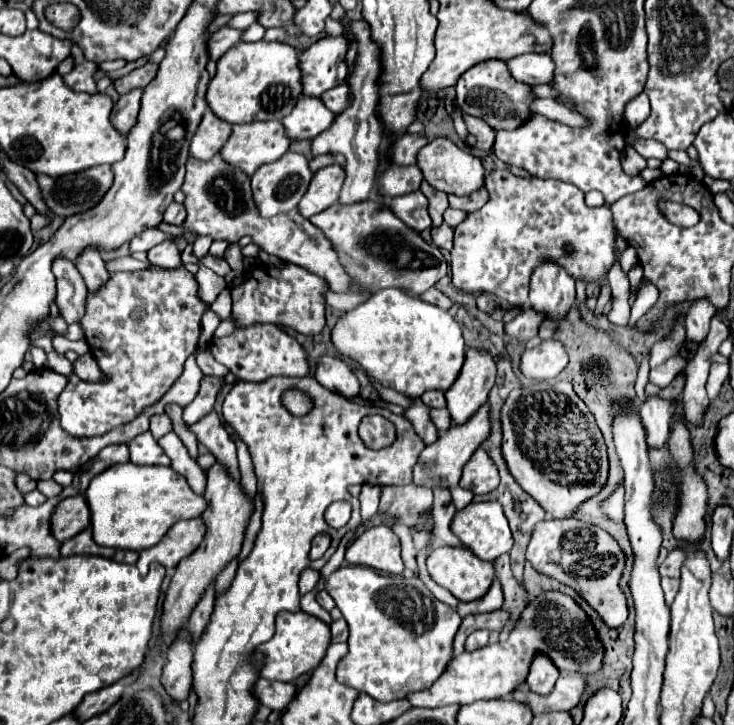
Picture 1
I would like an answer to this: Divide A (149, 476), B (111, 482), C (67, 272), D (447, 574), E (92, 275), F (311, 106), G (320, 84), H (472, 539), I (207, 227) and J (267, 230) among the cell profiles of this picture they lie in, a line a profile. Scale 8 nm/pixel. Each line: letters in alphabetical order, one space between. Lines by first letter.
A B
C
D
E
F
G
H
I J

